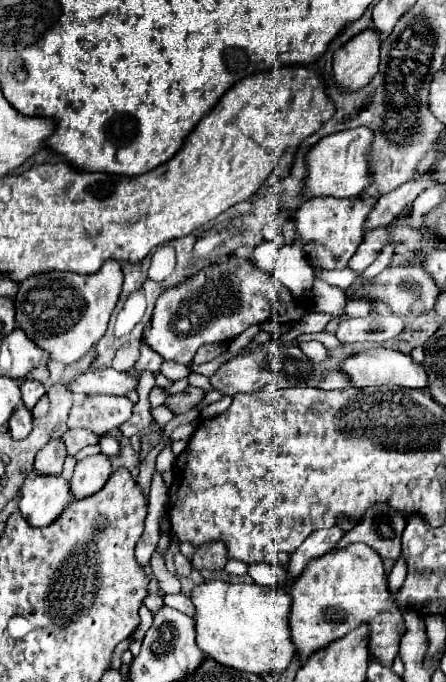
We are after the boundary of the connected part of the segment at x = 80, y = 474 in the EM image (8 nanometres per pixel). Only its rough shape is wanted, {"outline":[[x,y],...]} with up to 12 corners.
{"outline":[[110,458],[80,460],[70,480],[74,498],[96,494],[112,474]]}

